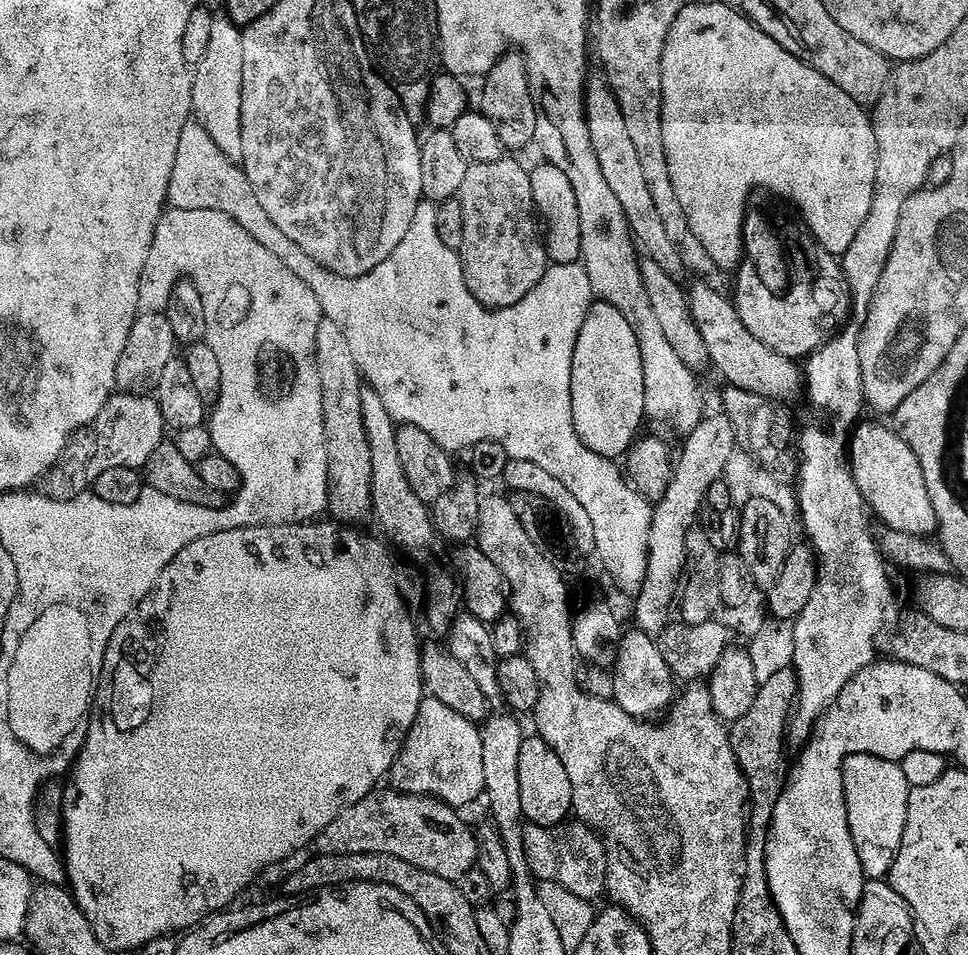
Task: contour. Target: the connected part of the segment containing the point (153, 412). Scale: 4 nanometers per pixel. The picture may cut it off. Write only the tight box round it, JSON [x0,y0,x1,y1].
[94,392,166,470]

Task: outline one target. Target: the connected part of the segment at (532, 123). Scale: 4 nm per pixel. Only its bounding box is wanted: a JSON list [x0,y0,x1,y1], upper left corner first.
[478,50,538,149]

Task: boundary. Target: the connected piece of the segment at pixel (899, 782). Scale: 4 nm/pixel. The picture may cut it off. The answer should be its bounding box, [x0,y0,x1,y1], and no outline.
[843,755,911,881]

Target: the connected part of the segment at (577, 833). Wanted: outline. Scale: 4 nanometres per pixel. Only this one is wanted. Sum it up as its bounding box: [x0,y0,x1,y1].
[527,822,608,902]

